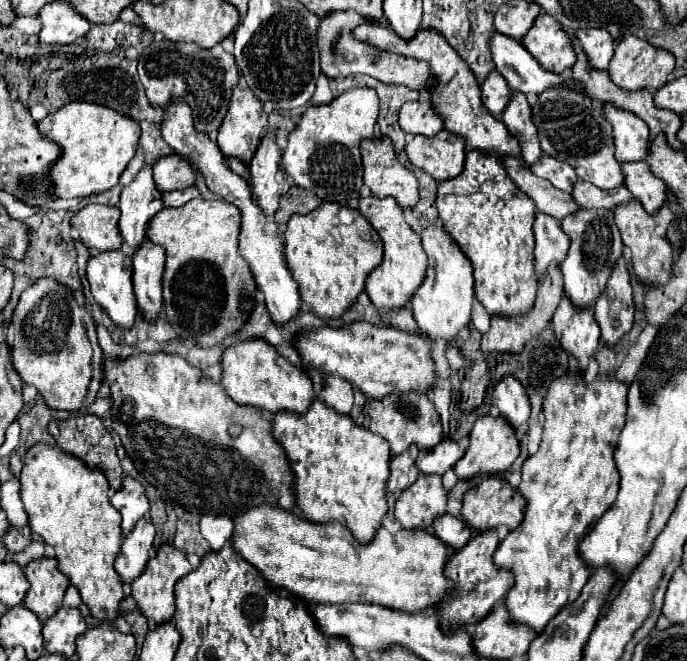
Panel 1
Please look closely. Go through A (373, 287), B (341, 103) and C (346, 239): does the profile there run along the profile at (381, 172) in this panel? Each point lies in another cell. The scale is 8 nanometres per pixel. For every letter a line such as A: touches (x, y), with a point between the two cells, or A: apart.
A: touches (388, 197)
B: touches (361, 156)
C: apart

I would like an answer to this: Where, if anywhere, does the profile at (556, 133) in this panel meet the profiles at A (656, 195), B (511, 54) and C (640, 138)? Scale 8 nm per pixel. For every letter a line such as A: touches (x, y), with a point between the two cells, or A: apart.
A: touches (621, 173)
B: touches (563, 85)
C: touches (611, 133)

